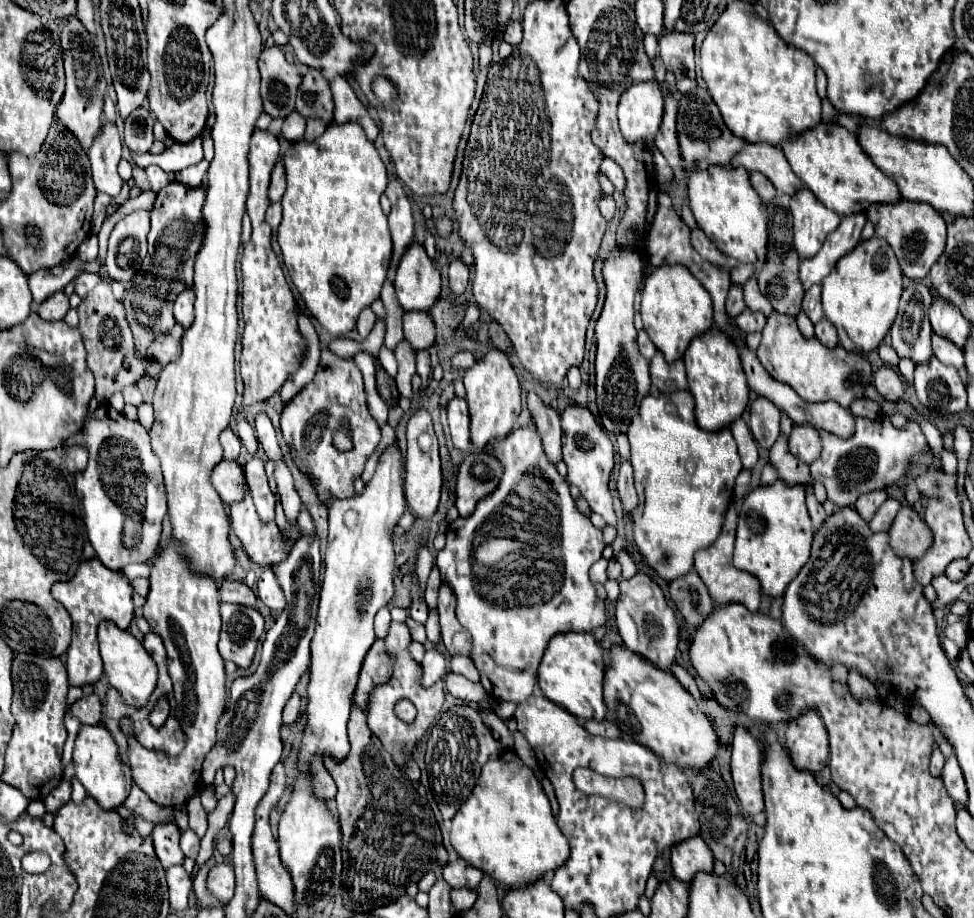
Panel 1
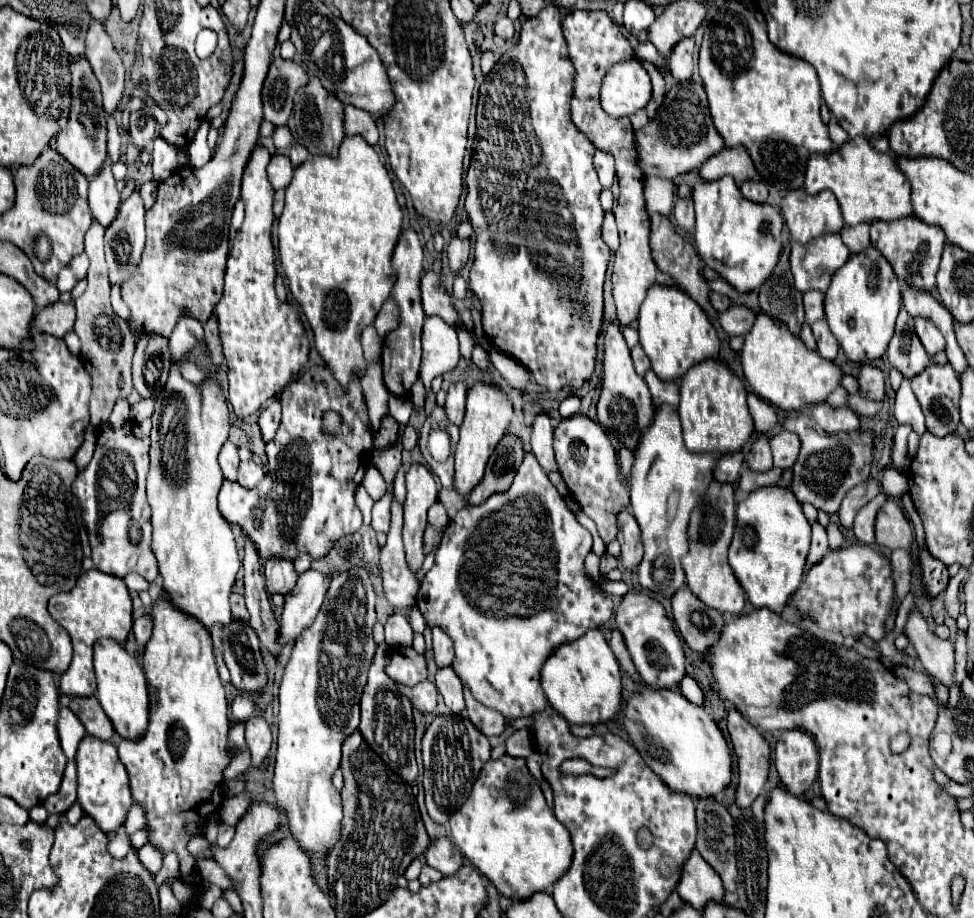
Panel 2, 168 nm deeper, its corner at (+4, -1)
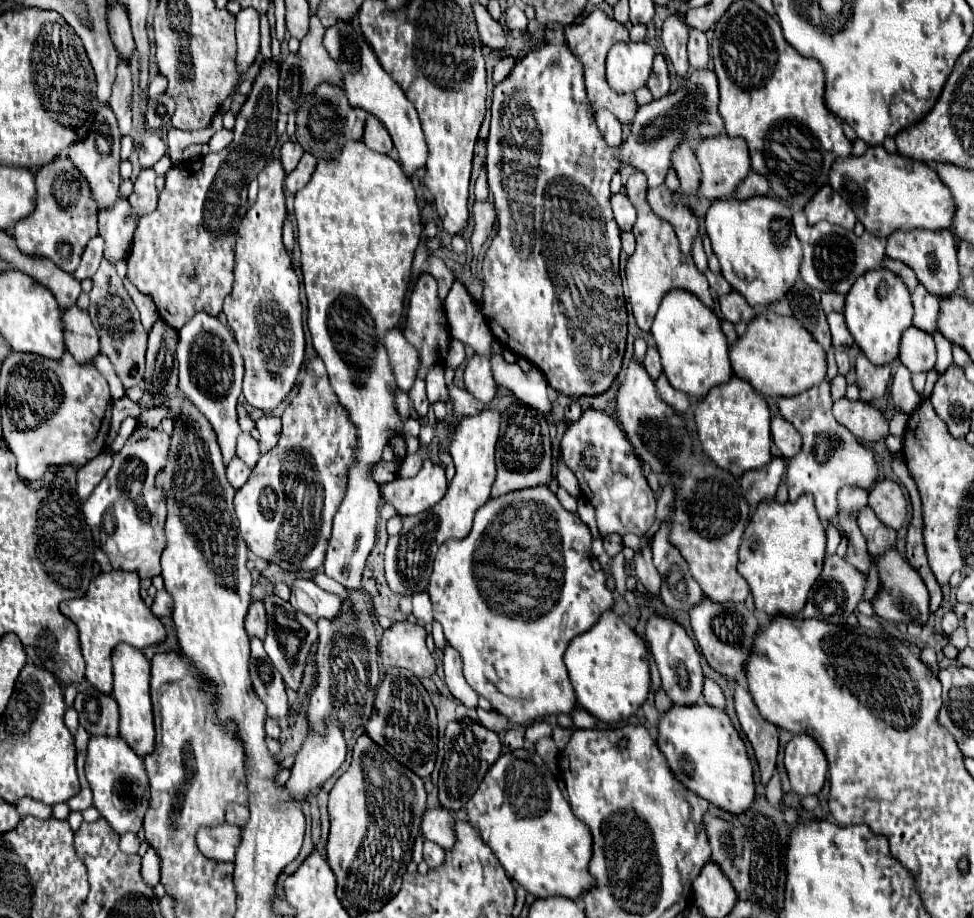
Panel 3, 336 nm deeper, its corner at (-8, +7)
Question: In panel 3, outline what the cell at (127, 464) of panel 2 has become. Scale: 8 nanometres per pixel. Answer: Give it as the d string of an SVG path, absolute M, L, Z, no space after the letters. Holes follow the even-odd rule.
M137 424L119 452L113 452L113 464L103 480L83 502L85 522L93 532L93 540L109 556L113 570L137 572L141 578L161 574L159 556L165 548L165 494L155 488L155 476L165 466L169 454L169 434L163 430Z

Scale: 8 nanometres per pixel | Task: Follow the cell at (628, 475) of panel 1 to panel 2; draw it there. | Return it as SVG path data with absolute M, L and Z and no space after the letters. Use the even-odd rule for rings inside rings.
M623 510L619 514L619 534L617 534L617 540L621 544L621 564L625 570L633 572L641 558L643 558L643 544L641 544L641 530L639 530L639 524L637 520L633 518L631 512Z

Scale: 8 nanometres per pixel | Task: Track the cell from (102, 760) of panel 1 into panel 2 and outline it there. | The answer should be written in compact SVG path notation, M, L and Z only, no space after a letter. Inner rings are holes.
M85 736L79 744L77 756L77 776L79 776L79 806L87 816L91 816L103 832L115 832L123 826L127 812L133 804L131 790L129 790L129 776L119 760L117 748L111 742L103 742L93 736Z

